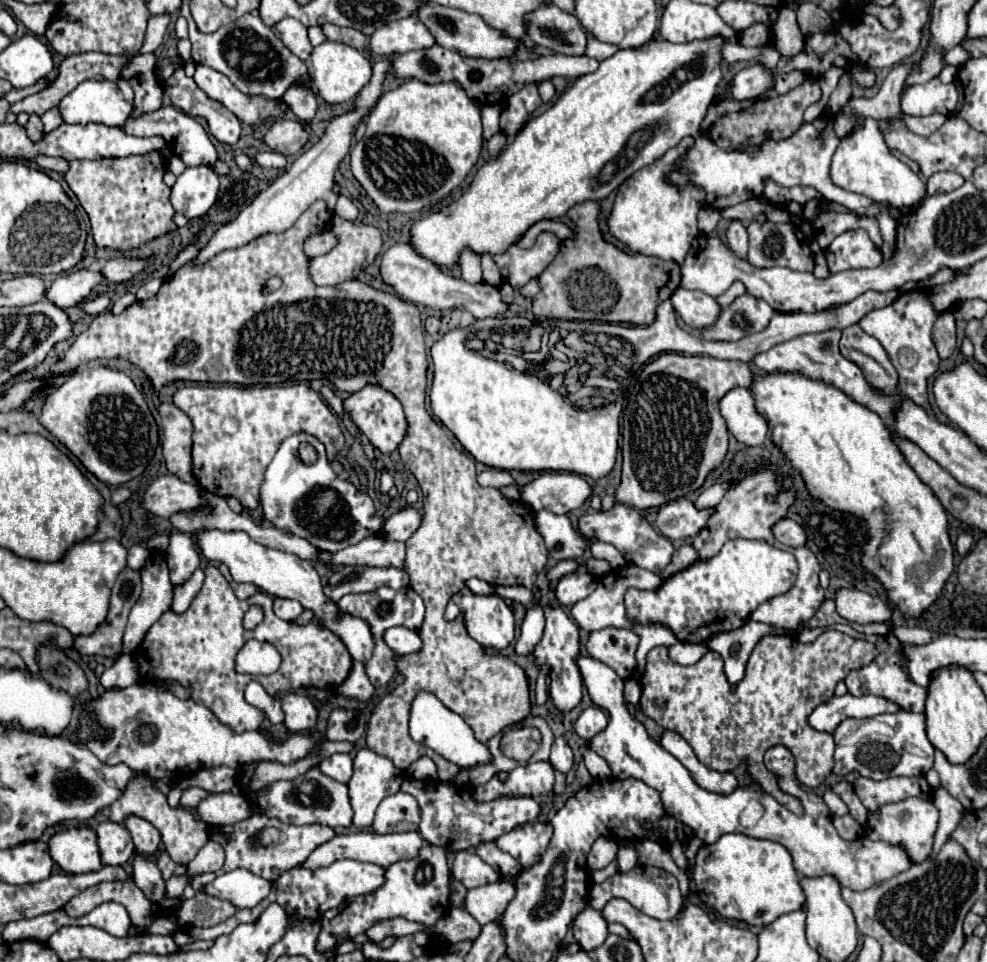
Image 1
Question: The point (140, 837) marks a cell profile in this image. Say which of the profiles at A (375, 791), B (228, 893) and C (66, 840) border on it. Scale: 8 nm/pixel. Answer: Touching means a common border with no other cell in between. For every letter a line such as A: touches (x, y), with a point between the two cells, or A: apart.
A: apart
B: apart
C: apart

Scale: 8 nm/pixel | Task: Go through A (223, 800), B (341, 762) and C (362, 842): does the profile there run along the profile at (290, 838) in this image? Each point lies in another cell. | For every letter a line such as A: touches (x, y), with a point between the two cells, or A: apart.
A: touches (233, 823)
B: apart
C: touches (318, 847)

